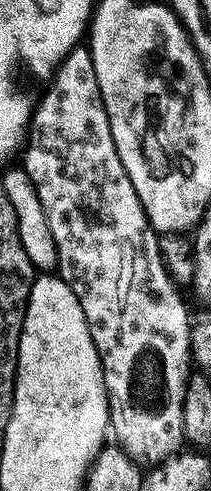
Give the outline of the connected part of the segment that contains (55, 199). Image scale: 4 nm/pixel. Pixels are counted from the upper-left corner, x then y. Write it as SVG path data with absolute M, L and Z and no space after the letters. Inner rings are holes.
M77 46L63 60L55 70L47 93L34 105L29 125L29 140L32 144L26 145L22 153L21 167L27 171L33 186L37 190L37 198L41 198L41 206L45 206L45 218L49 218L49 230L53 230L53 242L57 242L59 255L64 261L71 263L77 279L83 283L83 288L78 289L79 301L85 310L85 318L89 322L89 334L93 334L93 342L99 351L103 377L107 394L111 401L111 427L110 431L116 436L117 444L129 455L132 460L140 465L154 466L163 463L173 455L176 455L184 447L183 428L183 403L186 398L188 377L193 372L193 359L191 351L191 334L193 320L187 317L187 304L183 301L180 289L171 281L167 268L163 265L163 259L159 253L159 236L151 223L147 220L145 210L137 198L137 190L133 190L133 182L129 182L129 174L125 174L125 166L117 154L117 146L113 142L113 134L109 126L109 118L105 114L105 106L101 98L101 90L97 86L97 70L93 70L93 58L91 49L87 46Z

